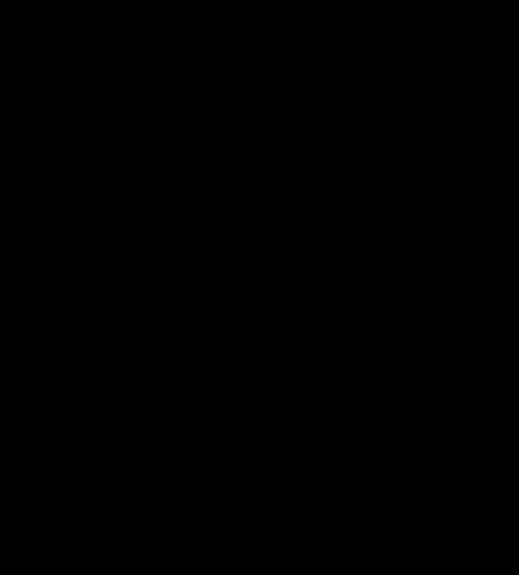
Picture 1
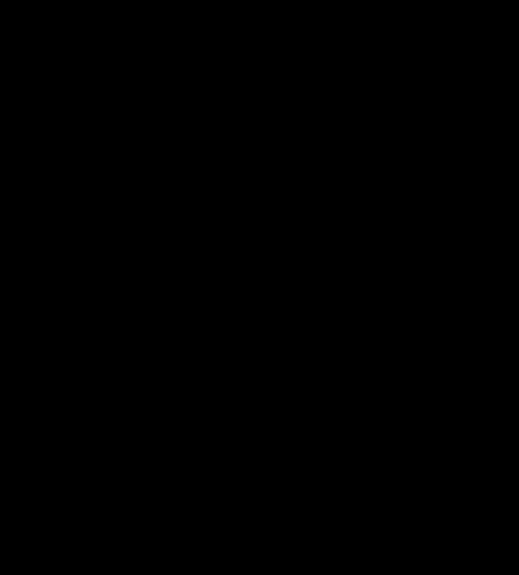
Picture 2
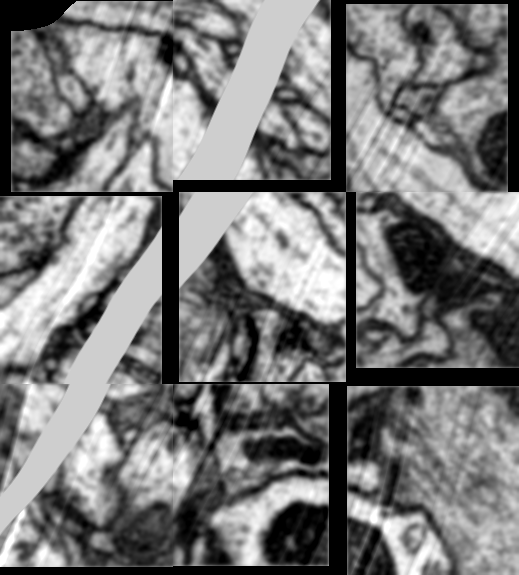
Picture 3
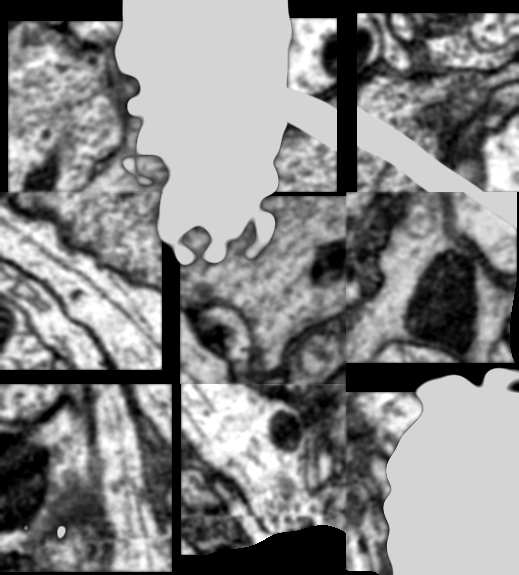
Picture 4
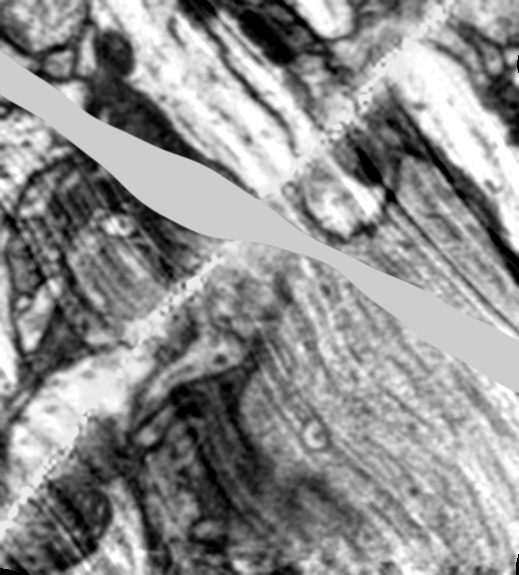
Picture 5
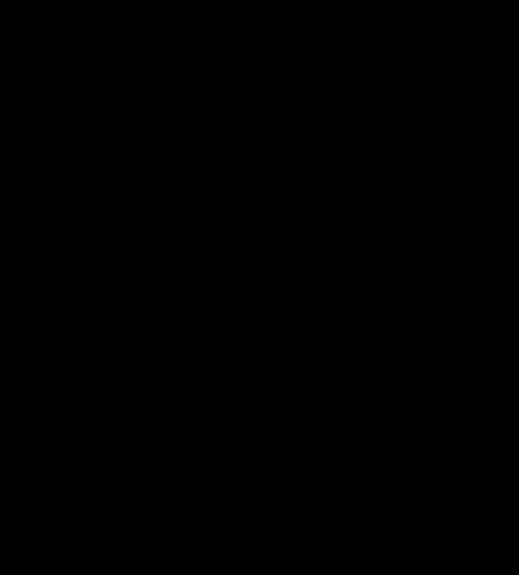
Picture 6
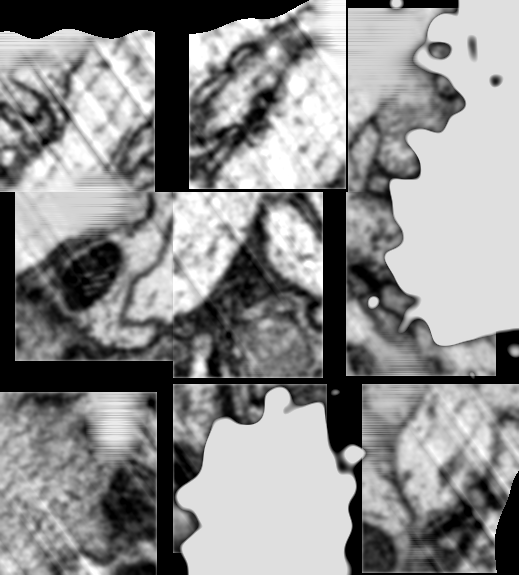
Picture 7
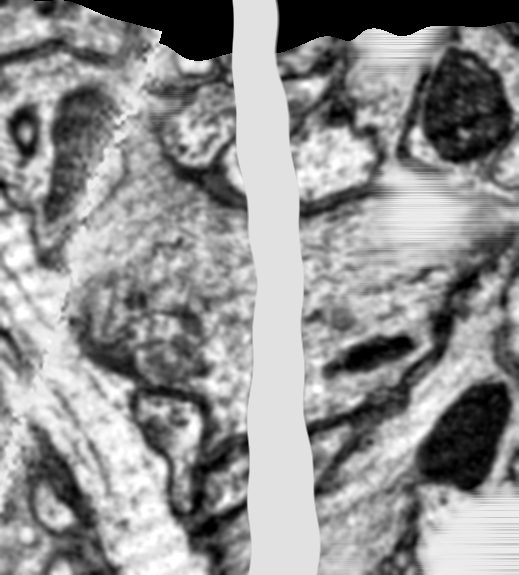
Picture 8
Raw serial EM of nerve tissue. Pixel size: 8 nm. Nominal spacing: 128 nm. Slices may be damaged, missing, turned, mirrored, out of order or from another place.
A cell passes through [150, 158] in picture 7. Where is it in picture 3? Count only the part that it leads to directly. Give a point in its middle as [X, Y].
[178, 62]

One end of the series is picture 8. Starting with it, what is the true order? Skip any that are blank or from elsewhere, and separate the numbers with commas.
8, 4, 5, 7, 3

